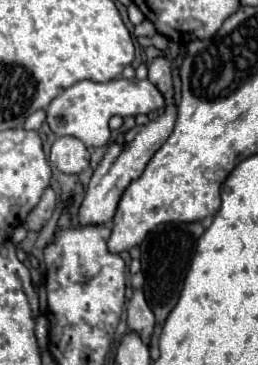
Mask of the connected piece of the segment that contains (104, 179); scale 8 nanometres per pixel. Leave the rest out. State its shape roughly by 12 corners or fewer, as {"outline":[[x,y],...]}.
{"outline":[[149,65],[165,113],[111,143],[87,187],[77,225],[109,225],[125,187],[177,119],[171,65]]}

